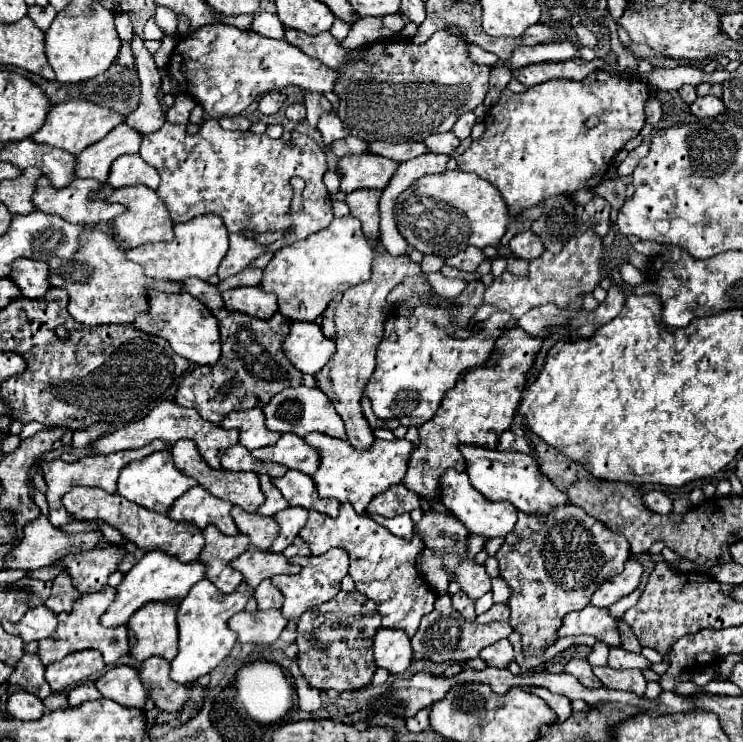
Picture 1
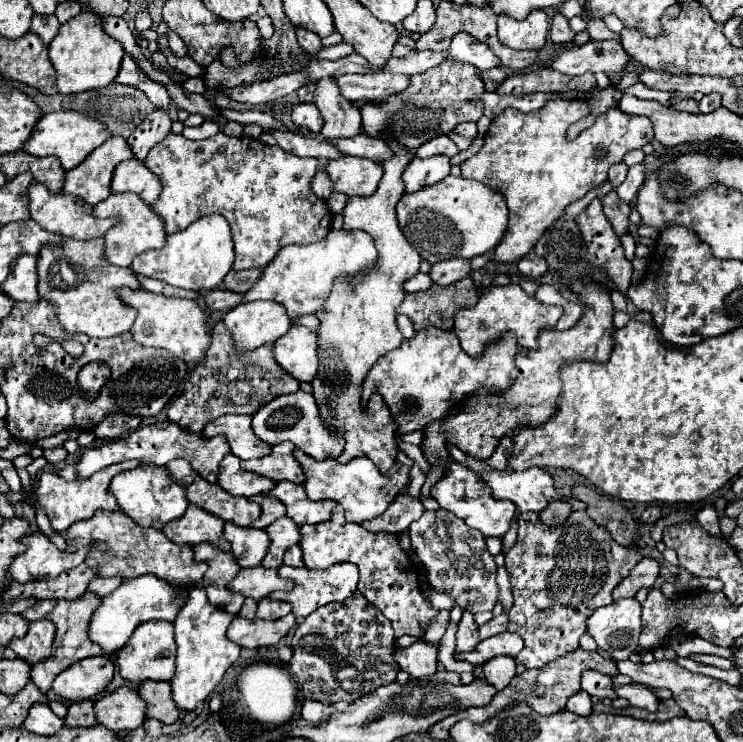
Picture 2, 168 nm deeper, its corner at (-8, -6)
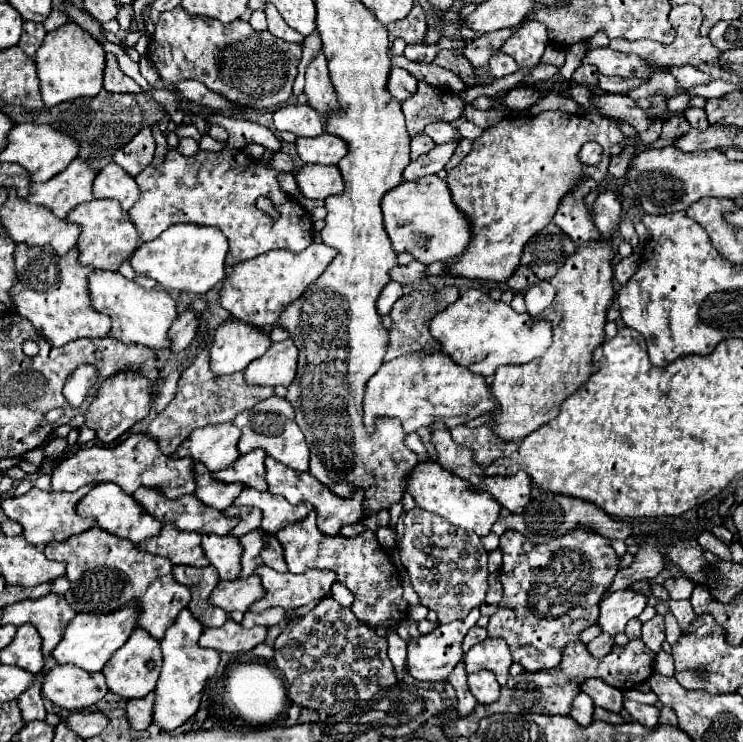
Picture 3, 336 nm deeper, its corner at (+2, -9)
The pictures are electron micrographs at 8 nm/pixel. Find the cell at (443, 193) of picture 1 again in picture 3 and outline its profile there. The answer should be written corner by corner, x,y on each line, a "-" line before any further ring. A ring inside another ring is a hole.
426,175
416,181
402,181
382,197
384,227
396,253
410,253
416,261
428,265
434,261
452,261
470,243
466,217
454,207
446,181
438,175

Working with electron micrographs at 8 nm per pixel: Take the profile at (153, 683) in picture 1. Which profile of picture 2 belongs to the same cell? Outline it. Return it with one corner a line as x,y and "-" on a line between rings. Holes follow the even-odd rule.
146,680
138,686
138,692
146,702
146,716
156,718
162,724
174,724
180,720
182,712
180,712
180,708
176,708
176,704
172,700
170,682

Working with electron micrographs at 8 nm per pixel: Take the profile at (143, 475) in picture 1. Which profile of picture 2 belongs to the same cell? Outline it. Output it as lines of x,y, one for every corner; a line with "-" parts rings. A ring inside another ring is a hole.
142,464
134,470
118,474
112,480
112,494
116,496
122,512
126,512
140,526
154,526
154,528
164,528
170,520
180,518
190,504
186,498
188,488
172,480
166,466
156,464

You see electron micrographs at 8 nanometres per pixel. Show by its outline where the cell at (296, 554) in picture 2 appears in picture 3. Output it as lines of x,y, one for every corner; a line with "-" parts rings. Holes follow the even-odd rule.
274,535
266,537
264,541
264,549
262,549
262,561
264,565
268,565
270,569
278,571
278,573
286,573
286,561
284,561
284,555
282,555
282,547
278,543
278,539

